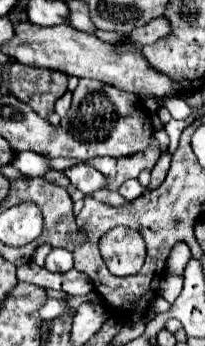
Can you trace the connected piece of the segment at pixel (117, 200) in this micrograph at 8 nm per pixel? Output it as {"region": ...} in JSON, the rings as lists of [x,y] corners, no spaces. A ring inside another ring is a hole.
{"region":[[[106,189],[98,190],[92,197],[113,207],[119,207],[127,203],[127,201],[119,194],[118,191],[108,191]]]}

